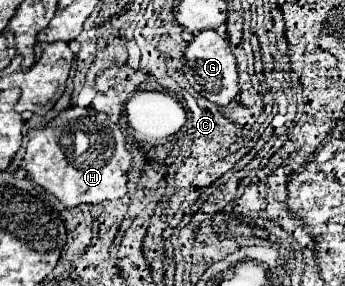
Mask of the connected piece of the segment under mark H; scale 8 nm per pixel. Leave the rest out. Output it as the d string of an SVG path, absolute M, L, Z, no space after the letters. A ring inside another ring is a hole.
M71 107L61 111L45 127L31 129L27 137L27 153L23 159L27 175L65 207L115 201L127 193L125 183L133 155L127 149L123 133L105 113L91 107Z

